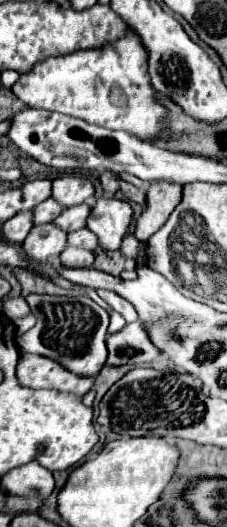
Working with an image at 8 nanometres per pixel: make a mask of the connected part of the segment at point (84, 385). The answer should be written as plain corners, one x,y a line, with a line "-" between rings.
32,353
20,355
16,377
22,387
60,389
60,391
80,393
80,395
86,395
94,385
94,377
80,377
68,371
66,367
62,367
58,361
52,361
42,355
32,355

